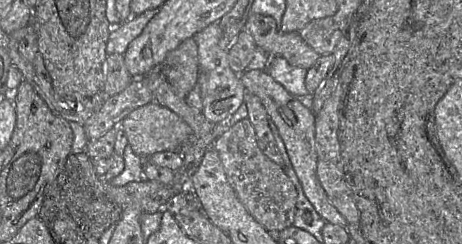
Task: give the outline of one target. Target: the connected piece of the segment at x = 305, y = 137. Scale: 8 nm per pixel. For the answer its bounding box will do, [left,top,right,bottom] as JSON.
[240,70,346,226]

